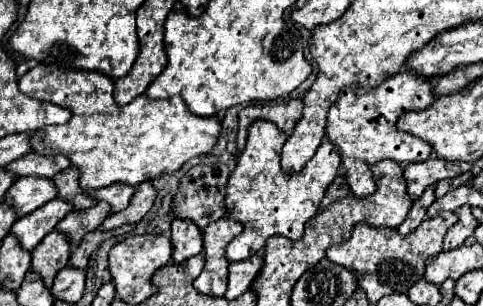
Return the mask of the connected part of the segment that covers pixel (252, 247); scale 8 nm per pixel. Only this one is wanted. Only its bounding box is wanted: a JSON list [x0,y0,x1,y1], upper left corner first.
[226,120,340,262]

